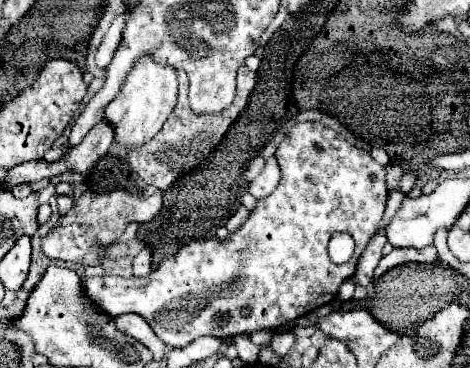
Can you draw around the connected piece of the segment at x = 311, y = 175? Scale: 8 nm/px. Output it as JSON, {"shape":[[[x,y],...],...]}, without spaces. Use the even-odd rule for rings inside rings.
{"shape":[[[321,123],[295,125],[279,143],[275,159],[281,167],[281,181],[277,189],[257,201],[247,223],[243,223],[235,233],[229,233],[223,241],[191,241],[181,247],[175,257],[165,259],[147,277],[83,279],[85,293],[109,315],[141,315],[169,347],[187,347],[191,341],[203,335],[227,339],[233,335],[251,335],[261,329],[275,331],[289,321],[331,303],[339,293],[339,285],[353,277],[357,259],[365,251],[369,239],[375,235],[383,217],[387,201],[385,167],[375,163],[369,151],[351,145],[343,135],[323,127]],[[339,231],[345,231],[355,239],[353,259],[343,265],[335,265],[327,257],[327,243],[331,235]],[[243,309],[247,309],[249,315],[243,315]]]}

